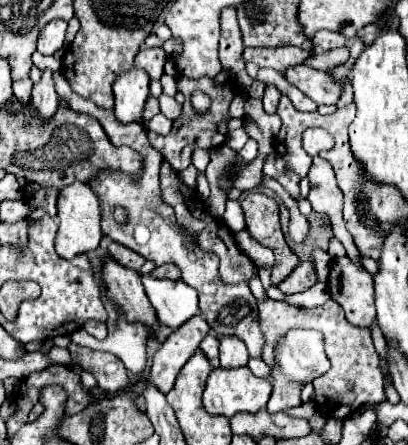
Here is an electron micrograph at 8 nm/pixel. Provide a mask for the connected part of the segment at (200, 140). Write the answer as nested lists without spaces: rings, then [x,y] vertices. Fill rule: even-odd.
[[[179,77],[177,79],[177,91],[185,96],[183,103],[183,111],[181,115],[173,121],[173,129],[169,131],[169,135],[159,135],[149,131],[149,141],[151,145],[165,157],[165,161],[169,161],[169,165],[177,171],[183,171],[189,163],[191,163],[191,151],[193,149],[213,149],[219,147],[221,143],[225,143],[227,137],[227,121],[231,119],[229,115],[229,105],[231,101],[239,95],[239,87],[233,81],[225,81],[221,85],[215,83],[215,79],[209,77],[201,77],[201,79],[187,79],[187,77]],[[199,89],[205,91],[211,97],[211,113],[207,113],[207,117],[195,117],[195,113],[191,113],[191,93]]]

